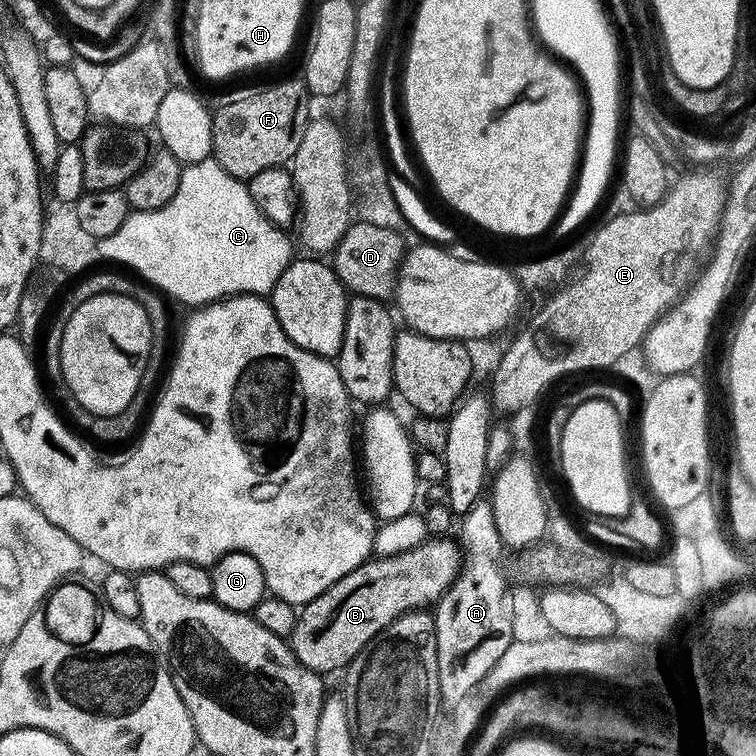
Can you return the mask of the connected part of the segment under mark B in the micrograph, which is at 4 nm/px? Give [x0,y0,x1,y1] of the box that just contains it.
[288,536,463,676]

